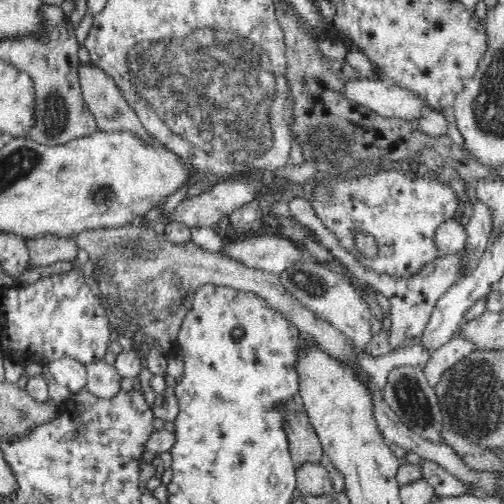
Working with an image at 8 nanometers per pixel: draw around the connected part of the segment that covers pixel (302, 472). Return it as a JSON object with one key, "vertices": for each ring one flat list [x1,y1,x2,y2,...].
{"vertices":[[323,462,305,463,296,472,297,489,303,495,322,496,333,494,332,479]]}

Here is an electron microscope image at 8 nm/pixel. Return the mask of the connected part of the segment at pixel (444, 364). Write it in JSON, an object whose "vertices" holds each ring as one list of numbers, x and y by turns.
{"vertices":[[454,337,440,348,432,350,430,358,422,365,428,383,435,389,445,370,465,359,470,352,476,351,476,343,464,337]]}

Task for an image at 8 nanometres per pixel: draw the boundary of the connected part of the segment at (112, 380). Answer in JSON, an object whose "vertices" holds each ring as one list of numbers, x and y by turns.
{"vertices":[[104,360,85,365,87,368,86,390,100,399,110,399,121,391,121,376,115,368]]}

